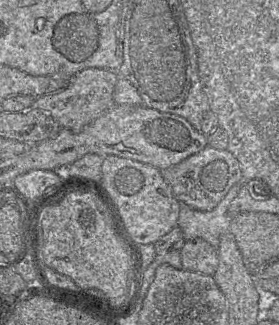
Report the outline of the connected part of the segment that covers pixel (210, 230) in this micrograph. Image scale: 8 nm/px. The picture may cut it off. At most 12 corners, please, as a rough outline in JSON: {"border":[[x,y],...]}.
{"border":[[241,183],[212,210],[179,202],[177,226],[185,241],[200,237],[218,249],[230,233],[228,207]]}

